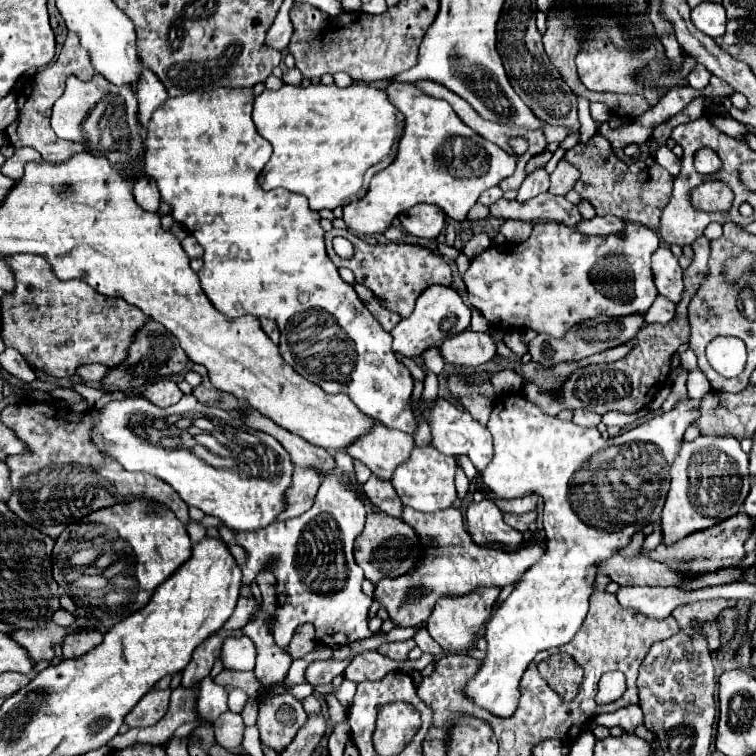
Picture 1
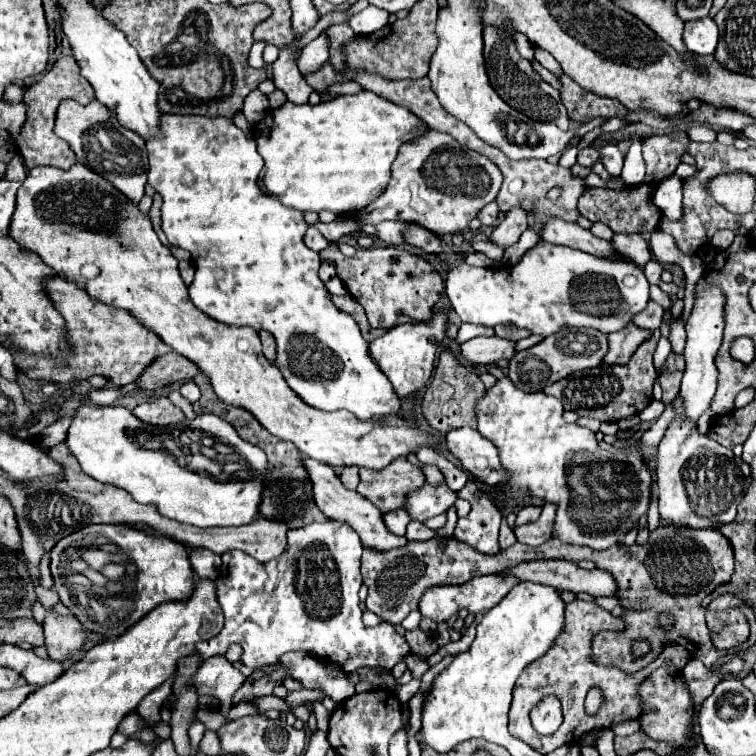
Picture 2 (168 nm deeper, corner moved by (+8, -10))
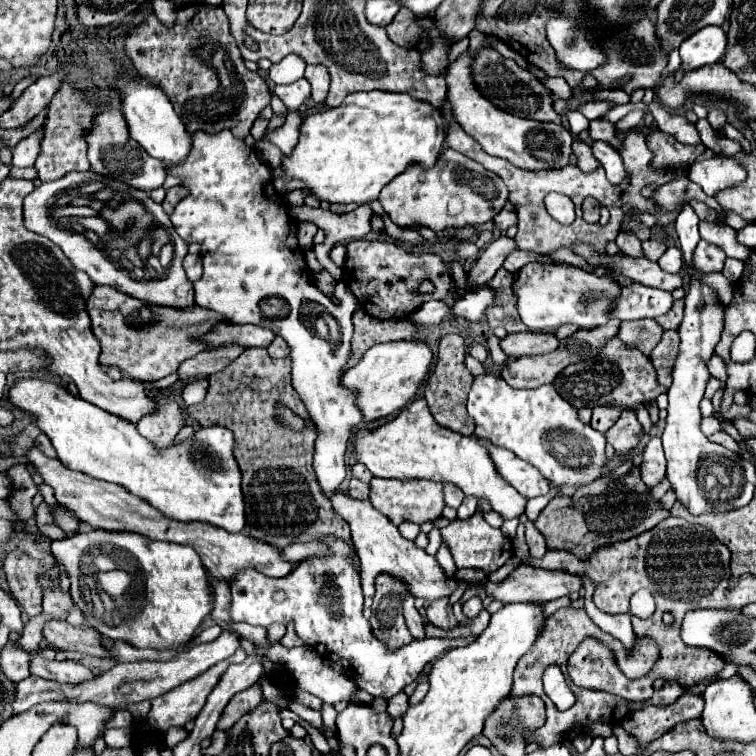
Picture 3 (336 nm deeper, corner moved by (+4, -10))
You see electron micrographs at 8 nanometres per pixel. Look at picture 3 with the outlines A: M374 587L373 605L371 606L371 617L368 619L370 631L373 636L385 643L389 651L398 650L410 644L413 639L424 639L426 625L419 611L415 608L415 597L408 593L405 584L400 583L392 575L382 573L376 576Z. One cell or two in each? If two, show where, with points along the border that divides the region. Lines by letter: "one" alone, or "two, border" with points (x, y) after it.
A: two, border (407, 592), (402, 600), (401, 611), (405, 627), (413, 638)

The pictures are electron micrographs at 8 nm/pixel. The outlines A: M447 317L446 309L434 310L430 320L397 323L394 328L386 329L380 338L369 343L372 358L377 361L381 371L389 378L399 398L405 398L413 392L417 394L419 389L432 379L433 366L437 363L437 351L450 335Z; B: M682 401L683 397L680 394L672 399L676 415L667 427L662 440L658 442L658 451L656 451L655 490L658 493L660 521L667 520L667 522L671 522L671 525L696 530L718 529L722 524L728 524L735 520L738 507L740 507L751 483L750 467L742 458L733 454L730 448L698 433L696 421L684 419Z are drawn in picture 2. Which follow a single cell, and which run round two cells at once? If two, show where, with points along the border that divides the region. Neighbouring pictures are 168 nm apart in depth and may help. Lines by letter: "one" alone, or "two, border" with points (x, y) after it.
A: one
B: one

